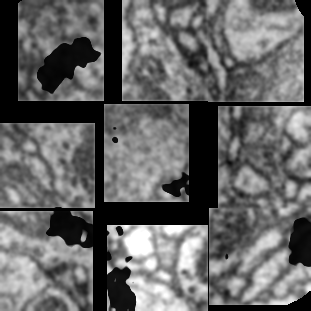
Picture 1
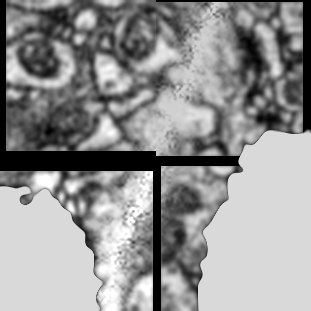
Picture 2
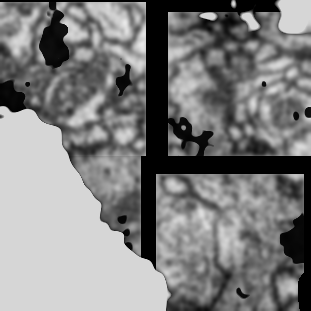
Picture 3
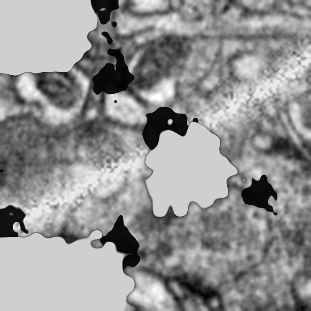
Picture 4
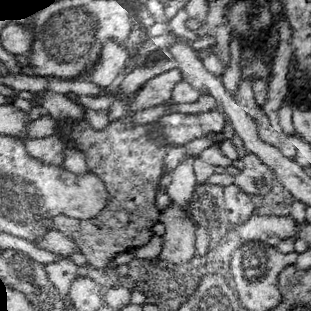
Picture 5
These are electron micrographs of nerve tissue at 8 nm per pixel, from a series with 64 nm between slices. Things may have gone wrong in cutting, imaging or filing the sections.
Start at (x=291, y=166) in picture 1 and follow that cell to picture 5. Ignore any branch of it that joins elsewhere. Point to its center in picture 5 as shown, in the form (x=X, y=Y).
(x=252, y=273)

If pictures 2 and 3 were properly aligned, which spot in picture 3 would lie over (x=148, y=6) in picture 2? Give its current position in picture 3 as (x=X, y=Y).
(x=86, y=64)

